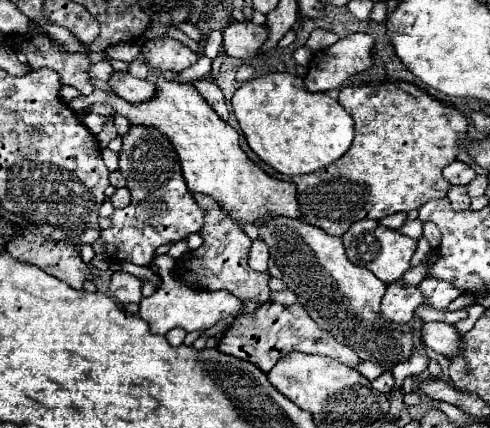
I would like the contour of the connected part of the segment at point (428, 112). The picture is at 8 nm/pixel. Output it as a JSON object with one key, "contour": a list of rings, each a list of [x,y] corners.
{"contour":[[[346,86],[340,90],[338,102],[354,120],[354,142],[350,150],[336,162],[328,164],[328,168],[316,170],[312,174],[294,176],[292,182],[298,188],[298,202],[312,226],[322,228],[332,236],[342,236],[348,228],[364,218],[382,220],[384,216],[396,212],[410,212],[420,208],[432,198],[444,198],[448,190],[448,182],[442,176],[442,168],[456,160],[458,146],[466,138],[466,118],[452,106],[446,106],[434,100],[428,94],[412,96],[400,90],[398,86],[382,86],[382,88],[358,88]]]}

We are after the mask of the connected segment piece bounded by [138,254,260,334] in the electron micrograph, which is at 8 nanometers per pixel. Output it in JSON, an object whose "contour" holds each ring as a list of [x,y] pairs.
{"contour":[[[167,254],[160,255],[154,259],[154,264],[158,267],[162,284],[156,288],[156,292],[148,298],[140,300],[140,316],[150,324],[152,332],[156,334],[166,334],[168,330],[180,326],[186,332],[192,330],[204,330],[204,328],[212,328],[216,326],[222,318],[234,316],[238,312],[238,308],[244,304],[242,314],[252,314],[256,308],[260,308],[258,302],[250,302],[250,300],[240,300],[236,296],[232,296],[230,292],[218,290],[218,292],[208,292],[208,290],[192,290],[188,286],[184,286],[182,282],[178,282],[174,278],[174,268],[176,260]]]}

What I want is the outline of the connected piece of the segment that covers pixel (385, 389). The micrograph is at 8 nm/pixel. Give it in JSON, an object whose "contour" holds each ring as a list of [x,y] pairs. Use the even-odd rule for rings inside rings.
{"contour":[[[386,372],[386,374],[382,374],[380,378],[376,378],[376,380],[372,382],[372,386],[374,386],[378,392],[382,392],[382,394],[390,394],[390,390],[392,390],[392,386],[394,386],[394,378],[392,378],[390,372]]]}

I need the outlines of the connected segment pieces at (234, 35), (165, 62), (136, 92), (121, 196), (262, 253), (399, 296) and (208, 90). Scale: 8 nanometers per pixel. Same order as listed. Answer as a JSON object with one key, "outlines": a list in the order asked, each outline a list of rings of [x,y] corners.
{"outlines":[[[[232,22],[224,30],[224,52],[238,60],[256,58],[262,44],[268,40],[268,28],[252,22]]],[[[162,36],[156,40],[144,42],[140,52],[148,66],[162,70],[162,72],[166,72],[166,70],[180,72],[198,60],[198,56],[188,46],[184,46],[182,42],[178,42],[170,36]]],[[[114,72],[108,84],[112,86],[114,94],[118,94],[120,98],[124,98],[130,104],[148,102],[156,96],[156,84],[152,84],[150,80],[138,80],[128,72]]],[[[118,188],[112,196],[110,196],[110,202],[114,208],[124,208],[130,204],[130,192],[128,188]]],[[[254,240],[252,248],[250,248],[248,264],[250,264],[250,268],[254,268],[258,272],[268,270],[268,246],[262,240]]],[[[392,282],[386,288],[382,298],[380,314],[392,322],[410,322],[414,310],[424,302],[424,296],[418,286],[406,286],[400,282]]],[[[196,80],[196,82],[192,82],[192,86],[202,94],[202,98],[212,106],[212,110],[222,120],[228,120],[228,108],[226,108],[226,102],[224,102],[224,94],[222,94],[222,90],[214,82],[210,82],[210,80]]]]}

